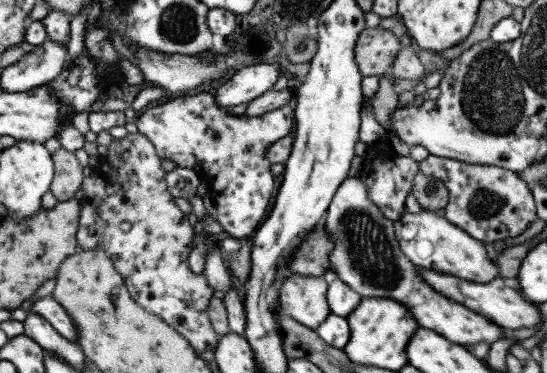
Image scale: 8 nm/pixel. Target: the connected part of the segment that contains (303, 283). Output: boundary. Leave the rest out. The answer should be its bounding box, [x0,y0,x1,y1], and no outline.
[279,274,332,331]

